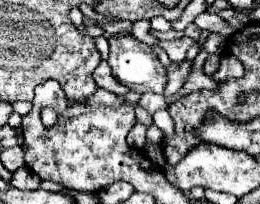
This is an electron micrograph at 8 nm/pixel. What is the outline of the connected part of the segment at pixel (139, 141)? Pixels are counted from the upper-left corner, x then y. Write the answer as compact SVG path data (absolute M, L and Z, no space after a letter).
M136 122L134 128L128 132L128 144L132 148L142 148L144 140L146 140L146 126L142 122Z

